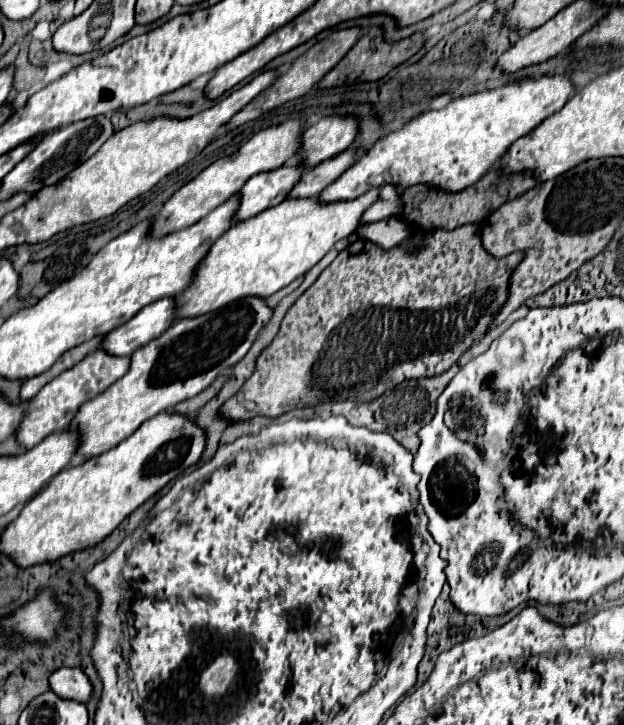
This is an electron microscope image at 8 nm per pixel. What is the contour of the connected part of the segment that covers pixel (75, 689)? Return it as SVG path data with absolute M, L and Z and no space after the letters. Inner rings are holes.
M62 667L60 671L52 673L50 689L60 697L78 703L88 703L92 697L92 683L80 667Z

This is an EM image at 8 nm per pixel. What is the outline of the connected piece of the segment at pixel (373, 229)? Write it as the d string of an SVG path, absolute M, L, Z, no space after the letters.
M388 217L388 219L374 221L374 223L362 223L362 225L358 225L356 233L360 237L370 239L372 243L376 243L382 249L390 249L400 239L404 239L404 235L408 233L408 227L404 223L400 223L396 217Z

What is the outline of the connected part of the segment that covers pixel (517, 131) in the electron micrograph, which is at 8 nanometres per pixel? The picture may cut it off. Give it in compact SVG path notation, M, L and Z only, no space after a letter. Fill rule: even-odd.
M568 73L542 75L540 79L522 79L506 87L480 91L452 99L446 107L426 111L406 123L402 129L392 131L368 149L344 175L330 183L322 193L322 201L348 201L364 195L372 187L396 183L410 187L428 183L446 191L458 191L480 181L488 169L502 159L510 145L522 135L530 133L548 115L566 105L576 85Z

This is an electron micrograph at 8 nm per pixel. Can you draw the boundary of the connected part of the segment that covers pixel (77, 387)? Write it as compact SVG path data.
M100 349L86 355L86 359L82 359L78 365L74 365L72 369L64 371L62 375L58 375L56 379L46 383L40 389L40 393L32 399L32 403L28 403L28 413L24 417L24 423L20 423L20 427L18 427L18 441L26 449L30 449L30 447L38 445L42 439L46 439L48 435L66 429L72 423L72 419L76 417L80 405L94 399L98 393L108 389L122 375L126 375L128 367L130 367L130 357L110 355Z

